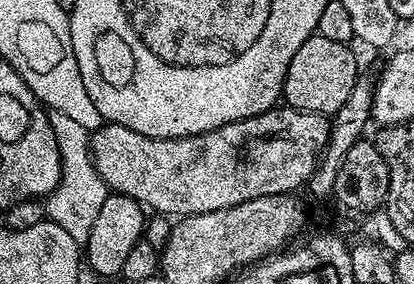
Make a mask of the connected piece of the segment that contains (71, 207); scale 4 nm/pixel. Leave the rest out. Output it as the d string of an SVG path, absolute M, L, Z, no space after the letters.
M58 110L46 112L48 124L56 137L56 145L60 153L60 183L52 193L46 196L46 218L70 234L78 245L84 245L91 235L91 228L99 217L99 211L109 194L108 187L94 167L92 152L89 150L91 133L83 125L64 116Z

